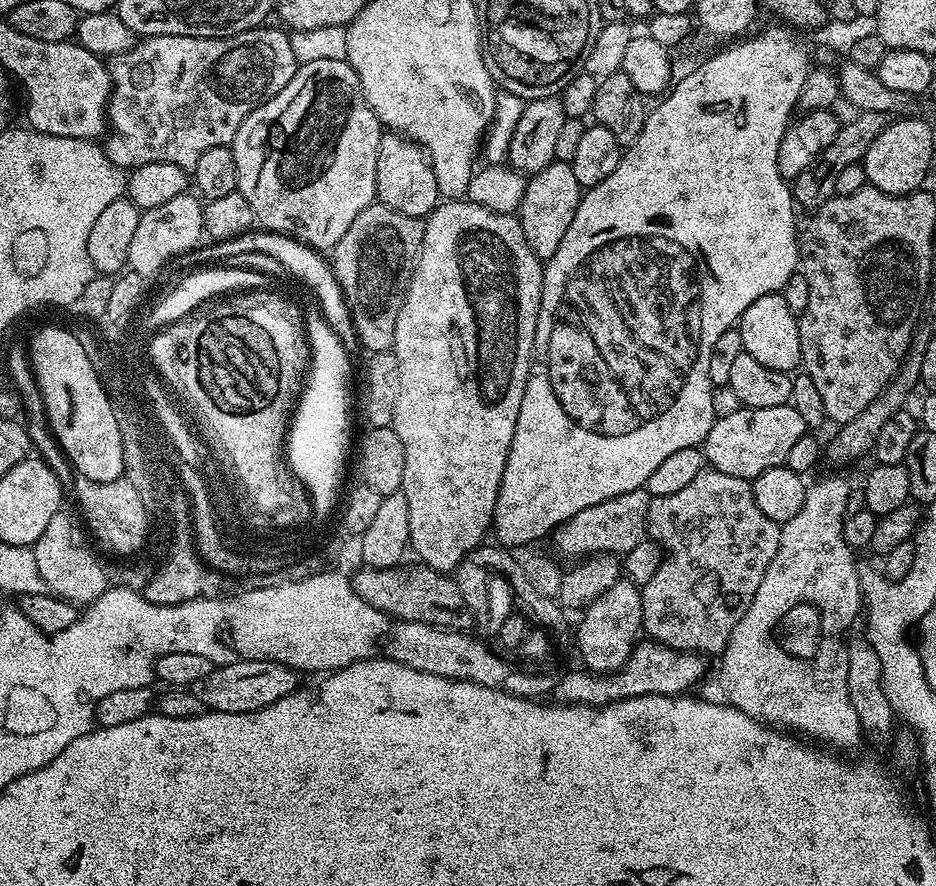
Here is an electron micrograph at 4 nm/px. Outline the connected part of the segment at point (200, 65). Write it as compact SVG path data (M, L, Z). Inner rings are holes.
M268 27L215 38L146 36L137 39L130 50L111 57L107 66L112 79L112 94L108 97L106 109L106 124L110 131L102 140L110 162L125 170L146 166L146 162L170 162L191 170L206 150L231 145L244 119L259 104L265 104L274 98L274 94L281 92L286 82L294 78L298 67L291 35L279 27Z

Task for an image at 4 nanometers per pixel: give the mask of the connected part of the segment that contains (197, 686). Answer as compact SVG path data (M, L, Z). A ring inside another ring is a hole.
M235 660L229 664L213 667L206 678L198 678L190 686L194 698L202 702L202 706L209 712L253 712L262 710L278 698L286 698L286 694L296 691L298 687L298 673L295 668L266 662L265 660Z

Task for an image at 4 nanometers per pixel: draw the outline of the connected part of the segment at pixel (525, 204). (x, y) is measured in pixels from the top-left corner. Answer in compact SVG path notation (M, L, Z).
M555 159L550 166L531 173L527 177L528 185L520 199L518 219L522 226L522 234L526 234L526 242L530 250L534 250L541 262L547 262L558 250L566 230L570 230L570 222L574 222L574 214L580 205L582 189L578 178L574 178L571 163Z

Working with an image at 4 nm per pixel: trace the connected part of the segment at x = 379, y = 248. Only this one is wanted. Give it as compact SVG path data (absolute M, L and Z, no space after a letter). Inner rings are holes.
M373 202L354 222L350 230L342 234L330 252L332 272L348 303L354 322L354 330L365 353L391 352L394 342L394 326L398 326L398 314L402 310L402 289L407 285L409 273L404 272L404 236L415 237L418 228L413 217L398 214L385 204Z

